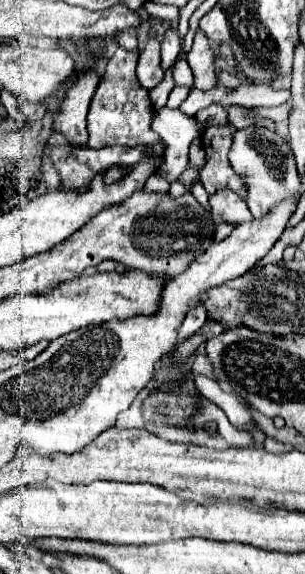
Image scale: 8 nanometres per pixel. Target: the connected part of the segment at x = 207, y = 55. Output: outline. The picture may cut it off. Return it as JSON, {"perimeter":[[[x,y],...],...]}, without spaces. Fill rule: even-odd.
{"perimeter":[[[197,30],[187,61],[194,75],[194,88],[209,90],[216,86],[215,54],[207,37]]]}

